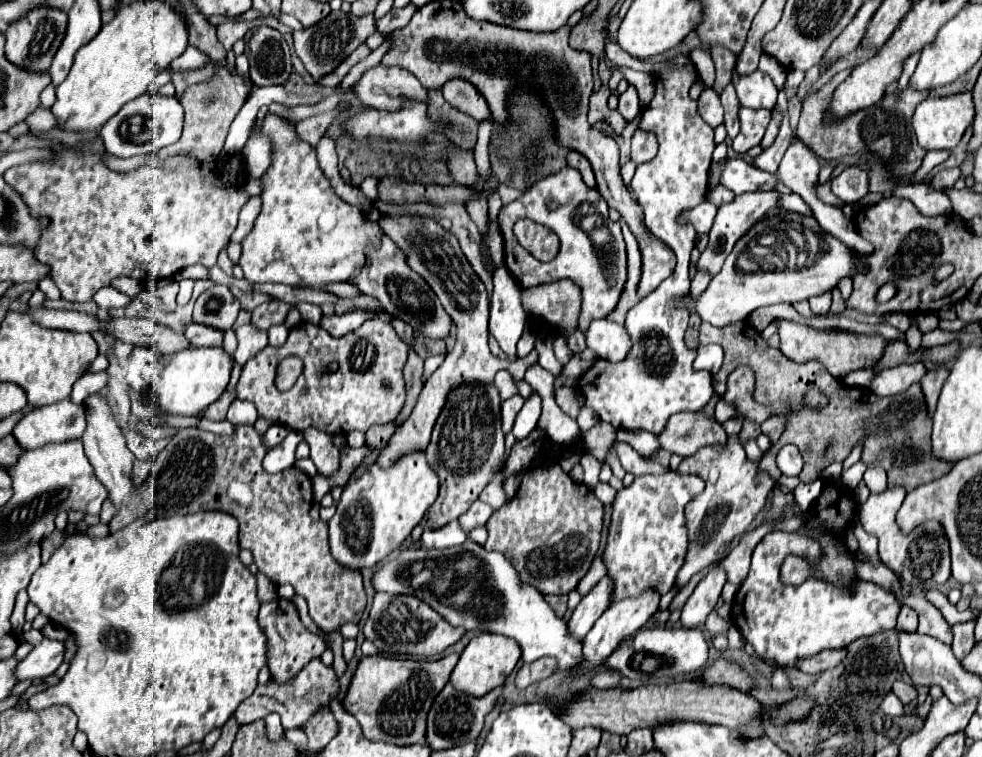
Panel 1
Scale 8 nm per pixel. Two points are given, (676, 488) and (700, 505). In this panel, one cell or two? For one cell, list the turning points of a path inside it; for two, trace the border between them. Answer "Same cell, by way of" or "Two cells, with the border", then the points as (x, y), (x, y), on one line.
Two cells, with the border (686, 558), (689, 541), (685, 508), (695, 496), (703, 492), (704, 480), (699, 478), (699, 475), (682, 475), (676, 471)

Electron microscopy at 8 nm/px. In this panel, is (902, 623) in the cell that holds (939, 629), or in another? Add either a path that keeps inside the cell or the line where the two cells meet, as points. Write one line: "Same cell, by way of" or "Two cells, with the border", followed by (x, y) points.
Two cells, with the border (902, 606), (908, 606), (909, 608), (915, 610), (915, 612), (918, 614), (917, 631)

